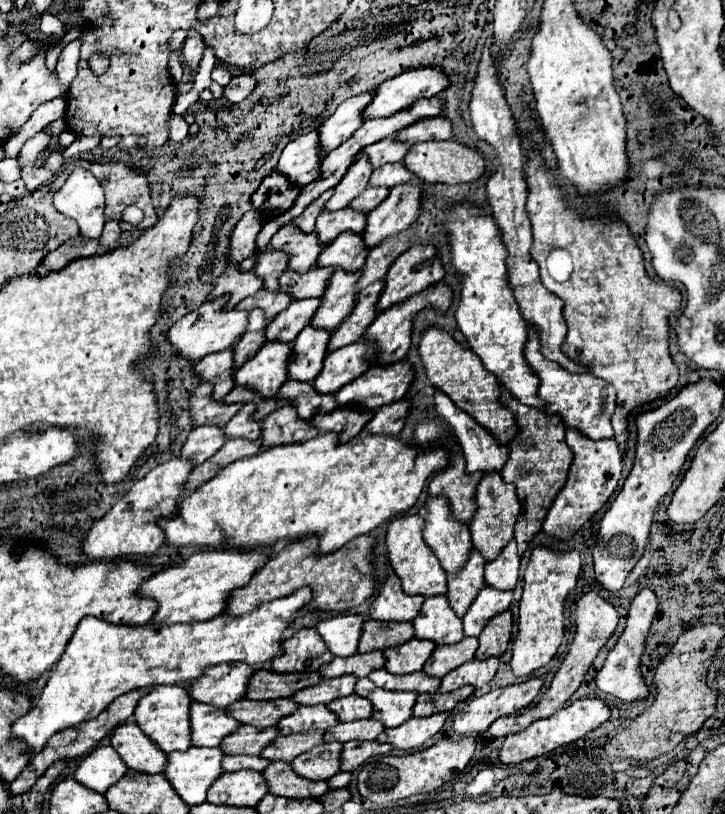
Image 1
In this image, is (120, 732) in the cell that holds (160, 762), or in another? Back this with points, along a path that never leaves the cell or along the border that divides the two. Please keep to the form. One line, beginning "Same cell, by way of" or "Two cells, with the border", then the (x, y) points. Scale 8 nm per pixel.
Same cell, by way of (154, 756)

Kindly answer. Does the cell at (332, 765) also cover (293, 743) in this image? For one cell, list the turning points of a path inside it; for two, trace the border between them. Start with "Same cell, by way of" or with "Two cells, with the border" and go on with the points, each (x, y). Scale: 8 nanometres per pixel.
Two cells, with the border (290, 763), (296, 756), (309, 752), (312, 748), (325, 743)

